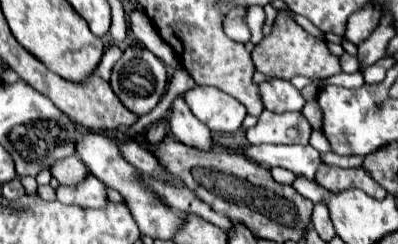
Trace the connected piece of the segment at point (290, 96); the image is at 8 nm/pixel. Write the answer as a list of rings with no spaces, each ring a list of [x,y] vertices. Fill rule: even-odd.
[[[273,78],[259,84],[259,94],[263,100],[265,109],[275,112],[287,112],[287,110],[301,110],[305,106],[305,98],[301,92],[285,80]]]

